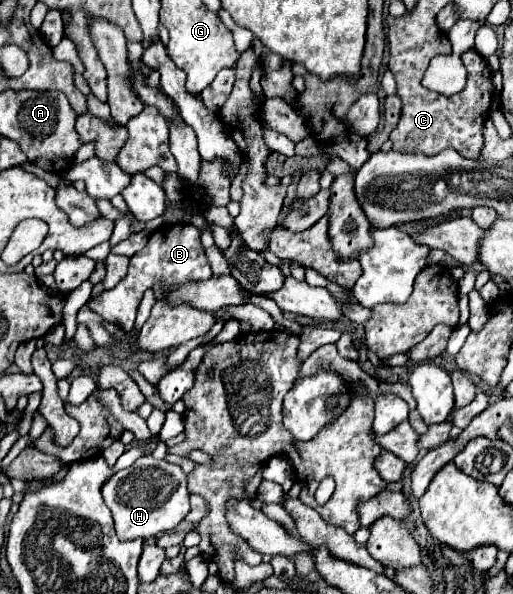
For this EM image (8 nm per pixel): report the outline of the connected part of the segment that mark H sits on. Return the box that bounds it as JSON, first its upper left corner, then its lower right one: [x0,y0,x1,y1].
[103,454,191,540]

